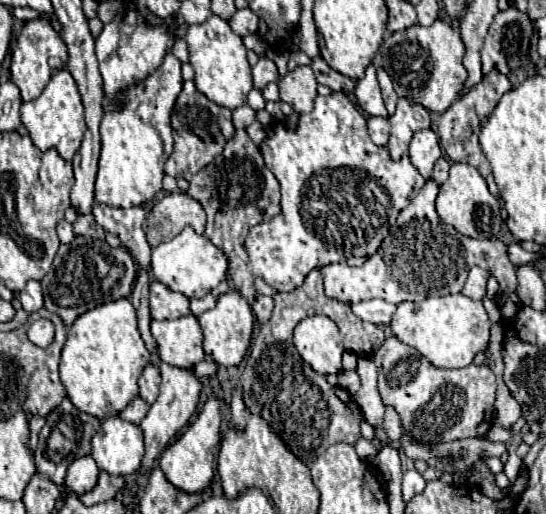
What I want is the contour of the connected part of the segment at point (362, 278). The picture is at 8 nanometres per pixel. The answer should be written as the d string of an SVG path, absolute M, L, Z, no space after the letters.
M427 179L419 195L399 213L397 231L383 239L383 249L379 247L379 251L373 253L361 267L349 267L347 263L323 267L321 275L325 295L349 305L375 297L395 305L403 301L423 301L433 289L435 295L459 293L467 279L467 271L475 265L489 269L489 273L497 279L503 291L515 291L517 277L515 267L507 257L507 245L499 239L465 237L457 233L451 225L443 223L435 211L437 193L439 185L433 179Z

